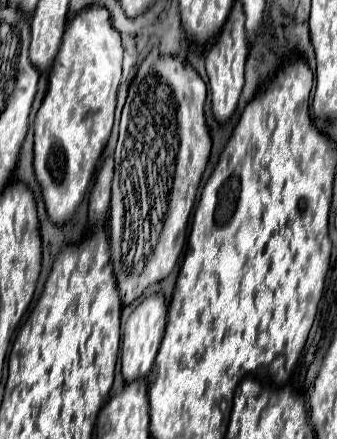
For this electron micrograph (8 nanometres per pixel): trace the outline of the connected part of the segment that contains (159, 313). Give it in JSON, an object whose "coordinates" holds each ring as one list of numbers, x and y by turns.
{"coordinates":[[161,293,147,295,137,305,137,309,129,315,125,329,123,329,123,339,121,339,121,373,127,383,131,383,135,379,143,379,151,371,157,349,163,339,165,323,167,323,167,303]]}

